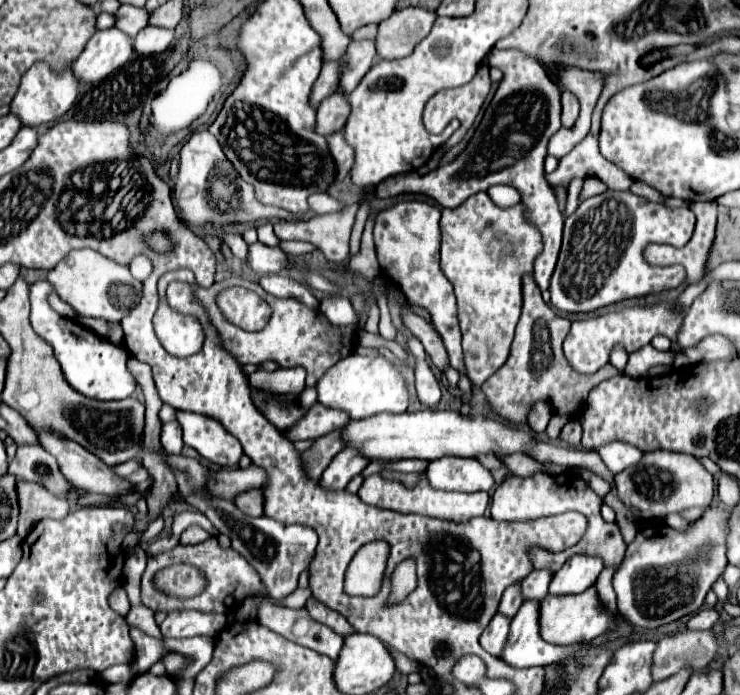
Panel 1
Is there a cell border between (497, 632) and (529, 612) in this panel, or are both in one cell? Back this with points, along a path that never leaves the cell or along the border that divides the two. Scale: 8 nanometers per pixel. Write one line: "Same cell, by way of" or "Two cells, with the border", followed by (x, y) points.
Two cells, with the border (499, 657), (501, 655), (501, 652), (503, 651), (503, 648), (505, 647), (505, 644), (507, 643), (511, 619)

